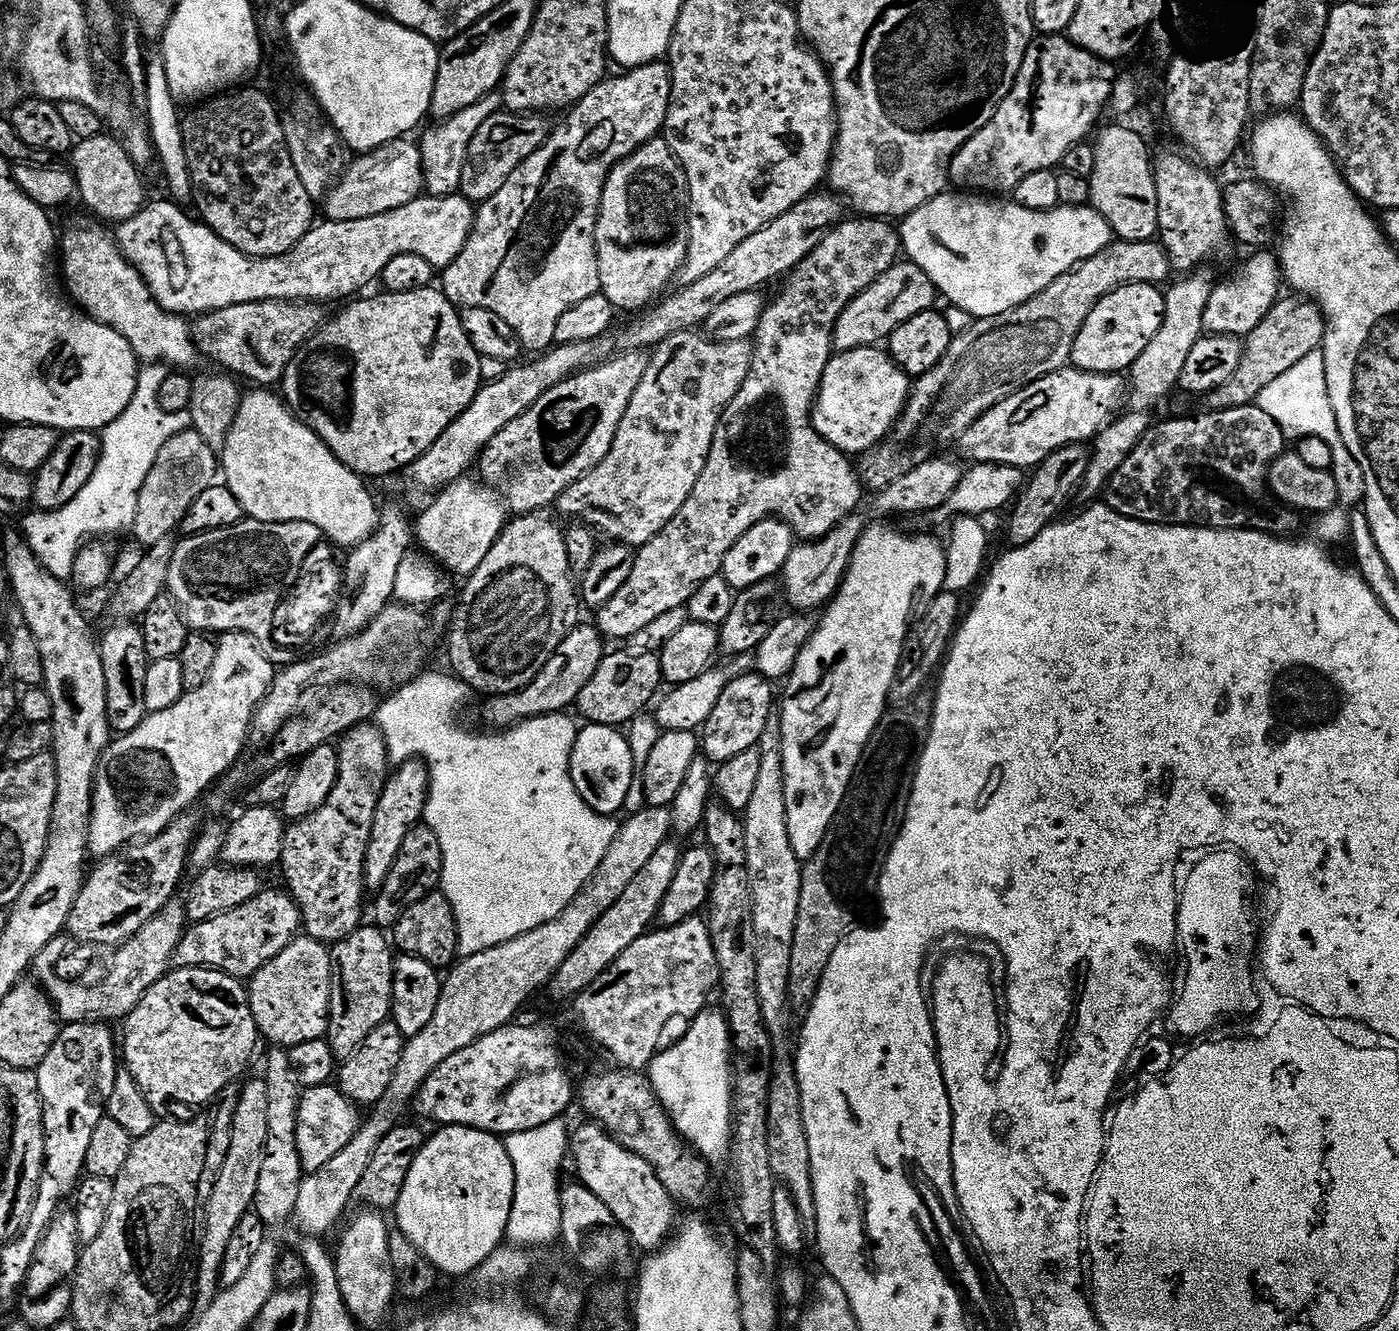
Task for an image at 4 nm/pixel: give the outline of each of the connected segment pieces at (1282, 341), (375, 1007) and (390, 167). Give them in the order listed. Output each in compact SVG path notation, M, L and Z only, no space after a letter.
M1282 298L1276 301L1258 327L1245 337L1242 356L1251 368L1237 367L1231 384L1218 387L1207 395L1207 407L1211 413L1241 409L1247 403L1253 403L1271 379L1282 376L1306 355L1323 345L1325 319L1322 311L1315 303L1300 298L1292 299L1296 300Z
M364 924L331 945L331 1000L326 1036L330 1038L331 1053L339 1061L349 1061L365 1043L367 1032L393 1009L396 956L383 934L379 927Z
M401 138L391 140L382 145L378 150L374 150L369 156L362 156L351 161L352 164L335 181L330 195L327 197L328 208L333 217L345 216L346 218L362 218L370 214L378 214L384 210L390 210L399 204L406 204L421 193L421 186L424 186L424 161L420 158L420 151L415 139Z

